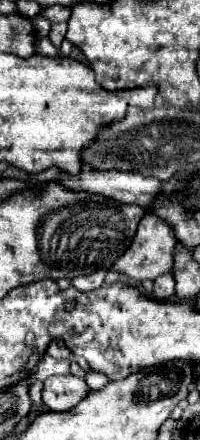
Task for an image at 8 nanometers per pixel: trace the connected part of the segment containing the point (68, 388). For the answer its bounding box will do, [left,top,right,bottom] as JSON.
[42,374,90,412]

